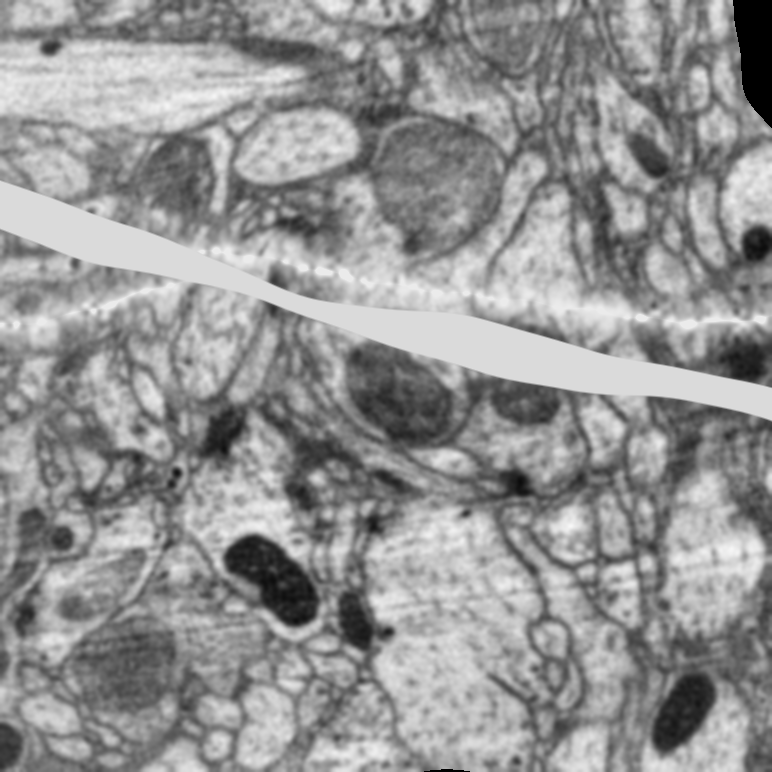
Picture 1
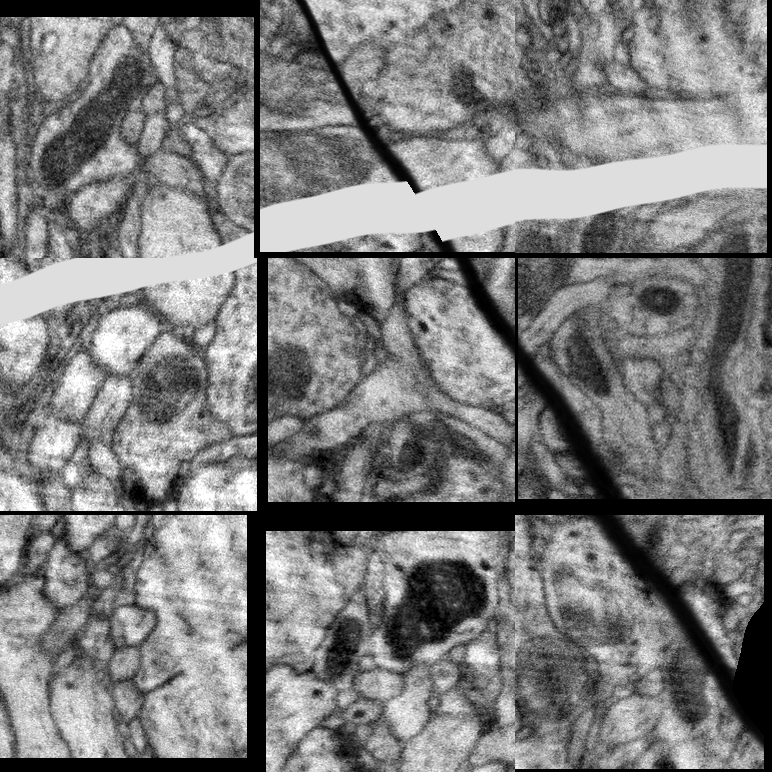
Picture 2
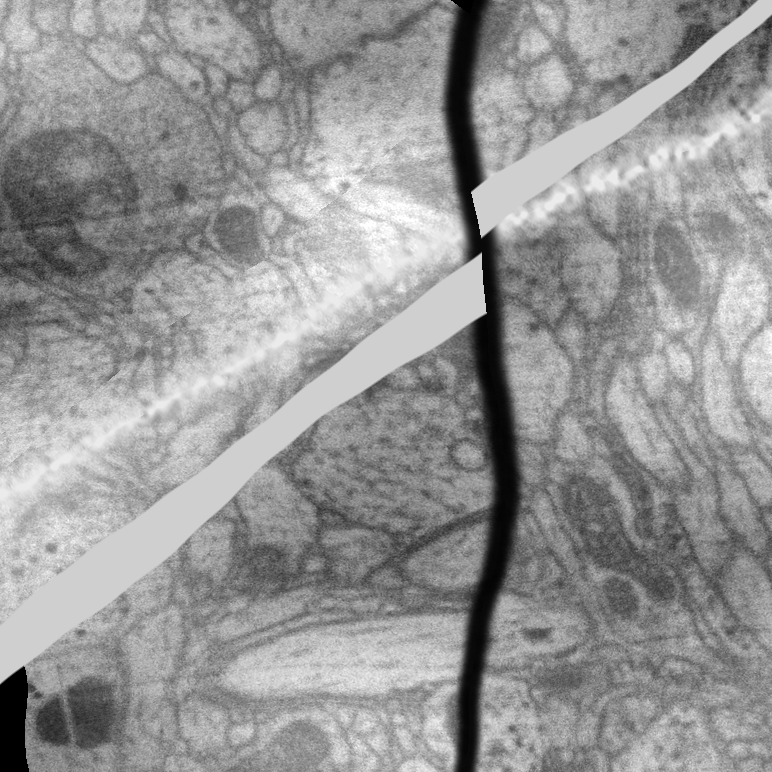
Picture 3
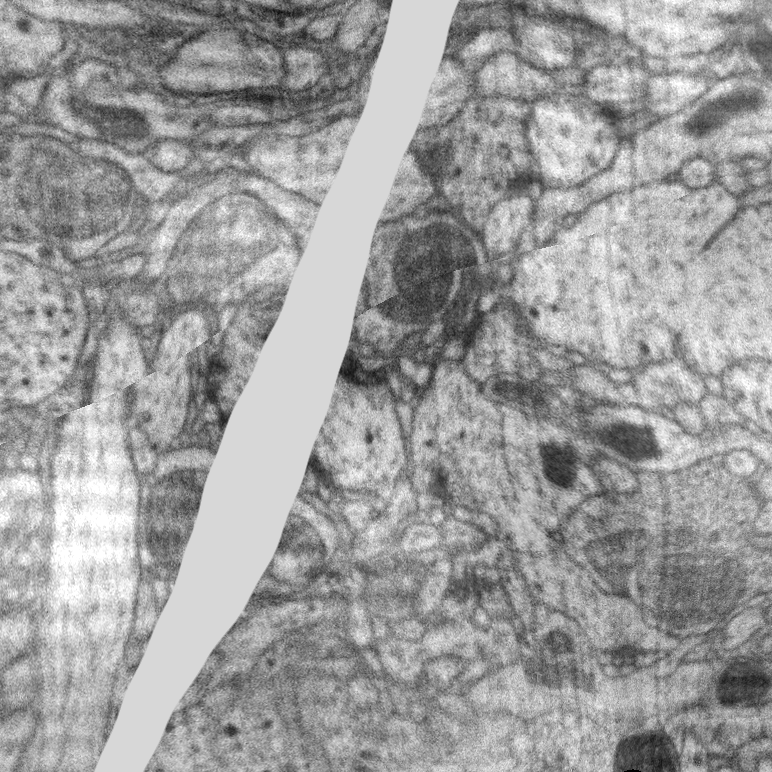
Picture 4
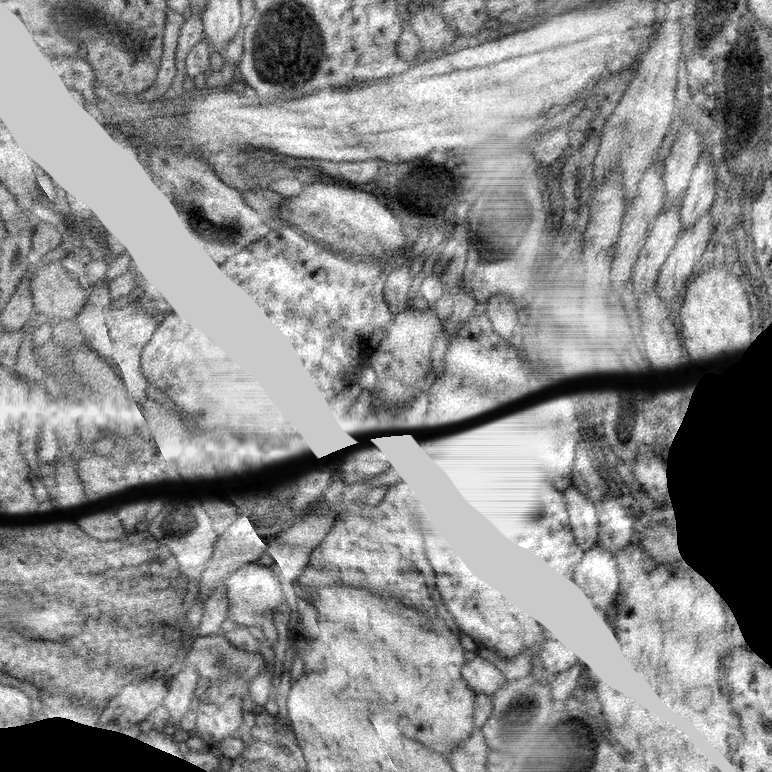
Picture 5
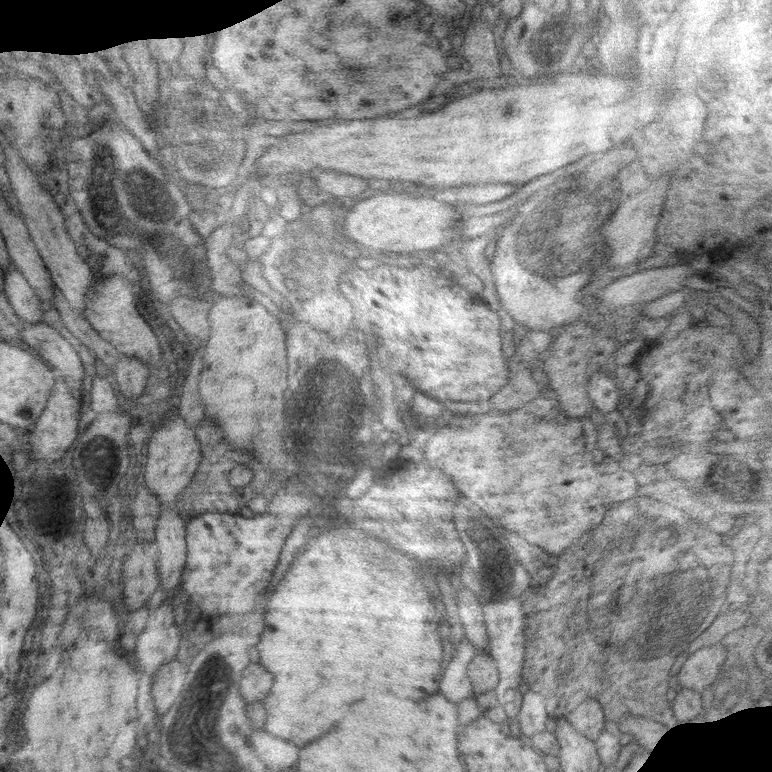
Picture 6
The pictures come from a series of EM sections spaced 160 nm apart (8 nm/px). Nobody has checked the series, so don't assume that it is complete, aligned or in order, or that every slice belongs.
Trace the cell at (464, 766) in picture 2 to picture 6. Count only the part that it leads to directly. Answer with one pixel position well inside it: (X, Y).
(580, 762)

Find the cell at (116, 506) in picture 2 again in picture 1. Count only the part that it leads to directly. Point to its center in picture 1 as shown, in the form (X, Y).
(615, 529)

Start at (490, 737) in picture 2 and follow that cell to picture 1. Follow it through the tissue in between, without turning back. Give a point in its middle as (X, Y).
(215, 711)

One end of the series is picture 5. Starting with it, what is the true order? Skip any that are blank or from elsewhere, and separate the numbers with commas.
5, 3, 6, 4, 1, 2

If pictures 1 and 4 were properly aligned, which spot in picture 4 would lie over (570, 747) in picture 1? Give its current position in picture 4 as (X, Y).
(768, 172)

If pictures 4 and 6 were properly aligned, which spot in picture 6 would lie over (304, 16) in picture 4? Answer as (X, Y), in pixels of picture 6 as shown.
(80, 371)

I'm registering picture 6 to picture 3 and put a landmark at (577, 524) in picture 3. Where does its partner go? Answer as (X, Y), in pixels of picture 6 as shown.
(205, 252)

